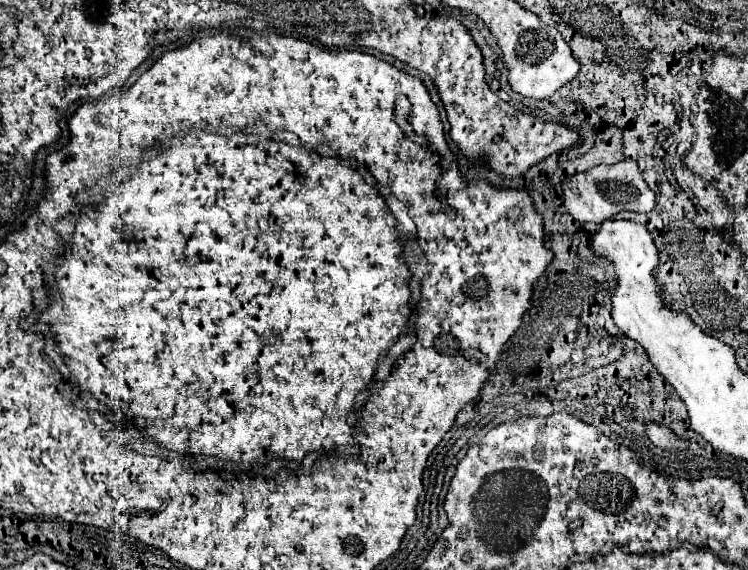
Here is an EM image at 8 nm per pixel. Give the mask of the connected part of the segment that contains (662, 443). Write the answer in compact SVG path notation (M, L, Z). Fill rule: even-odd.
M646 424L646 432L648 432L648 438L660 448L674 448L674 450L678 450L678 448L686 448L688 446L684 440L678 440L676 434L670 428L666 428L666 426Z

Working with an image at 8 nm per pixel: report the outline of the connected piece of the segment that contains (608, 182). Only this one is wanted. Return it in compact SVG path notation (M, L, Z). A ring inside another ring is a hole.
M624 160L612 166L596 166L588 172L576 174L570 180L564 182L564 196L566 196L566 208L578 222L604 222L610 220L620 210L632 210L632 212L650 212L656 206L656 194L648 188L648 184L642 178L642 172L638 170L638 164L632 160Z

